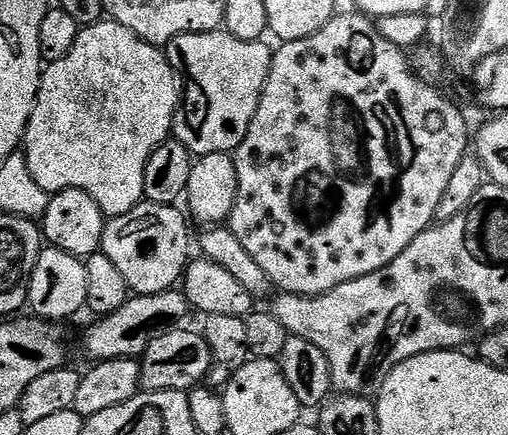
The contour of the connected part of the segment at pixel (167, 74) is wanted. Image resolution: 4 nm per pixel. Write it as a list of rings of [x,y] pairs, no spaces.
[[[114,21],[84,26],[69,54],[39,81],[39,96],[25,136],[29,173],[49,193],[89,193],[107,219],[121,217],[144,202],[145,165],[172,134],[180,107],[180,76],[160,48],[144,43],[125,25]]]

